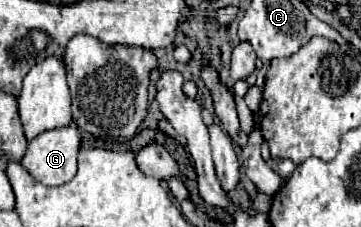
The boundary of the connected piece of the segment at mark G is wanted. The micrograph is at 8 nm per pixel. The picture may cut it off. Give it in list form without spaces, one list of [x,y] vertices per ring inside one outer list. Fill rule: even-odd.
[[[74,125],[44,131],[28,143],[22,167],[40,183],[58,187],[76,175],[80,133]]]

